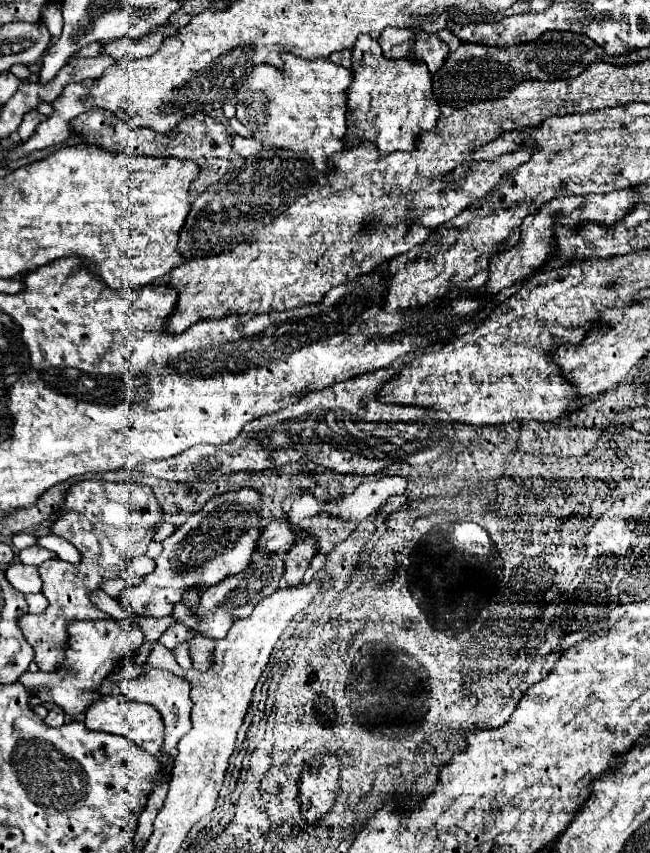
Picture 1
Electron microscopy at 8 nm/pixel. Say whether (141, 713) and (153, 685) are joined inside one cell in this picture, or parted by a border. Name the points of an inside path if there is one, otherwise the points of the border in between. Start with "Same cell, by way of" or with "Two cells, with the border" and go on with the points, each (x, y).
Two cells, with the border (121, 692), (132, 701), (139, 701), (142, 703), (153, 705), (158, 710), (159, 716), (162, 716), (165, 731), (161, 755)

